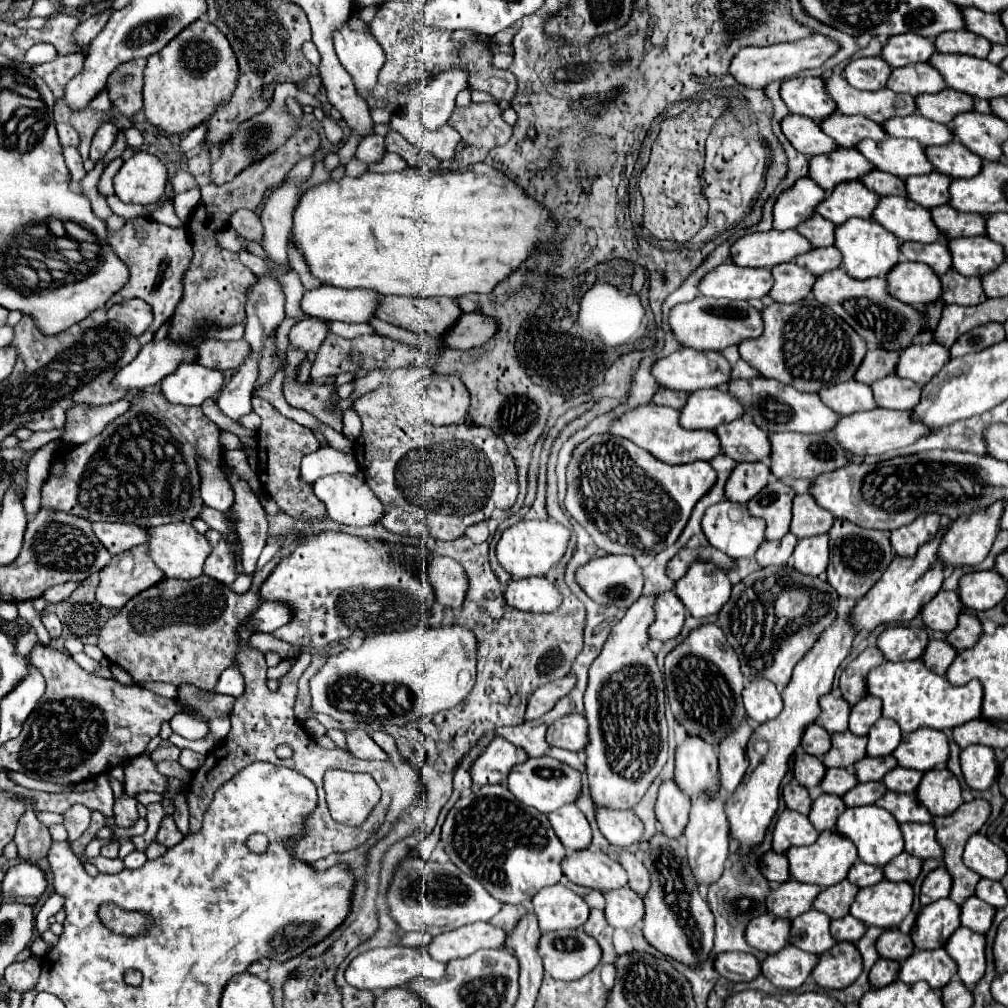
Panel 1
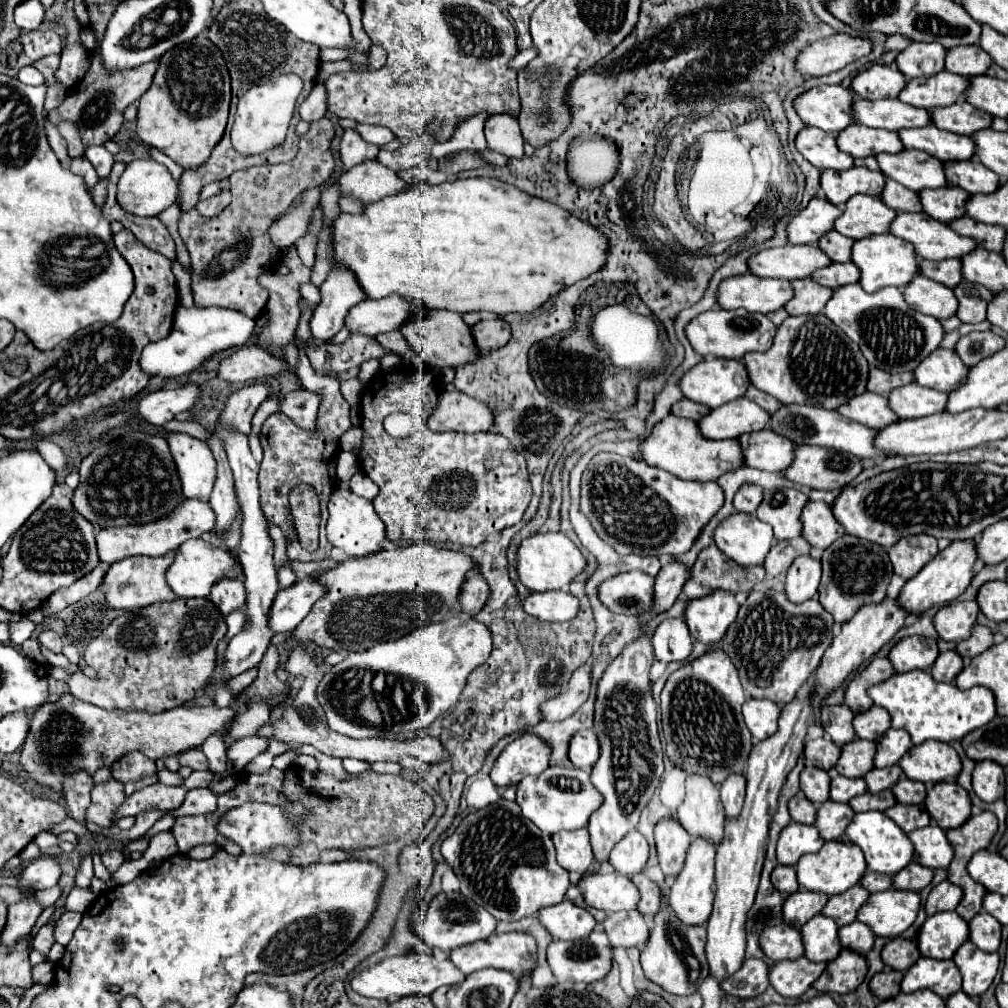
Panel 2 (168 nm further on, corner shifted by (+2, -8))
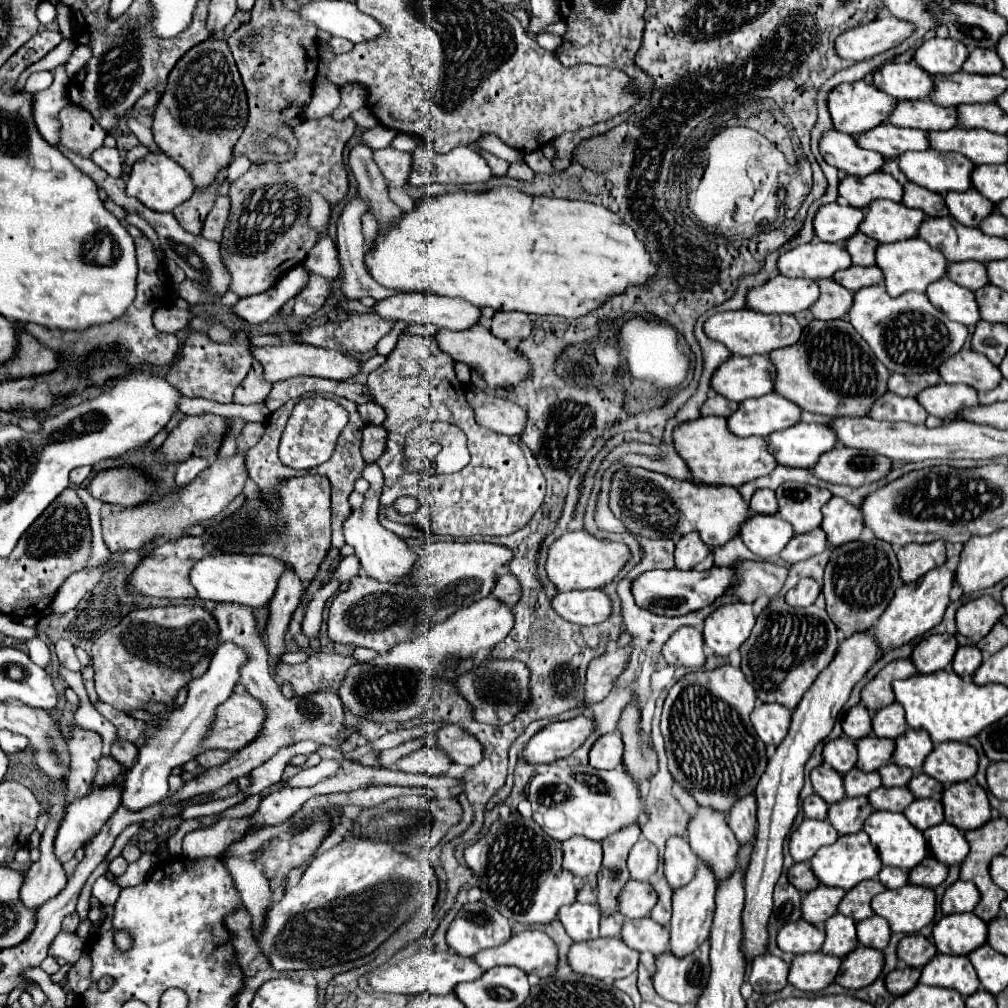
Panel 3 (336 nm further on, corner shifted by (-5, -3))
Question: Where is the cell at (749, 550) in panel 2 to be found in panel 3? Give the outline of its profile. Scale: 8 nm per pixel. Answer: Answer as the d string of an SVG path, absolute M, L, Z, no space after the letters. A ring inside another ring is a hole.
M752 514L740 528L742 542L760 558L776 556L792 538L792 526L778 514Z

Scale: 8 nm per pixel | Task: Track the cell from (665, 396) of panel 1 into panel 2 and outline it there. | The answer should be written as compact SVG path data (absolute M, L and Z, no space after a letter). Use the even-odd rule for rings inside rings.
M683 399L683 401L679 401L679 403L673 405L673 411L671 413L677 415L677 417L687 417L687 419L699 421L701 417L705 417L705 415L711 413L711 407L701 405L701 403L695 403L691 399Z

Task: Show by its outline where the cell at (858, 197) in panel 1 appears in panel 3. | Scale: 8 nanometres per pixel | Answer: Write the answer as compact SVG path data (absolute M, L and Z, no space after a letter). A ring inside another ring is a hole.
M872 200L864 210L864 224L860 232L872 236L878 242L896 242L918 236L918 226L924 220L924 212L914 210L892 200Z

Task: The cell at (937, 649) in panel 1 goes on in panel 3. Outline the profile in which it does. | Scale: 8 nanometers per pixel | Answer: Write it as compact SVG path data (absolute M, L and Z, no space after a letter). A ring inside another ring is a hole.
M960 646L954 654L952 660L952 670L962 676L962 678L970 678L978 666L982 664L982 652L974 646Z

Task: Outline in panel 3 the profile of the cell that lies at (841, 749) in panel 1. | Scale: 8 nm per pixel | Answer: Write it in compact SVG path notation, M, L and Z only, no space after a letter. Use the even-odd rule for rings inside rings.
M864 736L856 740L856 748L858 748L856 768L864 772L874 772L880 766L886 766L890 762L894 746L896 746L894 740L878 738L878 736Z

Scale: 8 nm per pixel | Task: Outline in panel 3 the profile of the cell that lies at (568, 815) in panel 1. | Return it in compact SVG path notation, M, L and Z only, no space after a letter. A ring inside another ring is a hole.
M572 836L562 842L564 850L564 868L570 870L578 878L592 876L600 870L602 864L602 846L584 836Z

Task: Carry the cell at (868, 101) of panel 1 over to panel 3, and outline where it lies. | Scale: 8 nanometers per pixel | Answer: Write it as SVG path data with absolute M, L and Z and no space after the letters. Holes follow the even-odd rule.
M902 100L888 116L888 122L904 128L948 130L956 126L956 108L942 108L930 100Z

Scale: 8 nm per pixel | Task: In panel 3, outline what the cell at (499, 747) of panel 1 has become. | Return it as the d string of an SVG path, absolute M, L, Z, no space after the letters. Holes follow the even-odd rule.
M586 716L570 720L550 722L538 734L530 738L522 752L522 760L528 764L552 764L572 754L592 732L592 722Z

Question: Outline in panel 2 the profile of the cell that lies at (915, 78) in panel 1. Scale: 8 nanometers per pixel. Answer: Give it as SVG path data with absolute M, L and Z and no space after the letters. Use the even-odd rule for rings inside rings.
M941 71L925 79L923 77L909 79L909 85L905 87L905 93L901 93L899 99L913 107L923 107L927 111L933 111L935 107L953 105L965 99L965 91L969 83L971 81L967 77L953 75L949 71Z

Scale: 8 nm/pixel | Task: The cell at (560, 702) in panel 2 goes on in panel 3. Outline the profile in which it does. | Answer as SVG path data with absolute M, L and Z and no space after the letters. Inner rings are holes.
M618 648L614 652L604 652L602 656L594 658L586 672L586 684L584 684L584 704L596 704L604 700L610 692L612 680L622 674L626 662L628 662L630 648Z

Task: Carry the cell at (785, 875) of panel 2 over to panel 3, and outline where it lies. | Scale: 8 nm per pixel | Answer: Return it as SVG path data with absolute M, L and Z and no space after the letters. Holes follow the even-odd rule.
M806 862L792 864L786 874L788 874L788 880L792 880L792 886L796 886L800 892L810 892L810 890L814 890L818 886L816 876L812 874L812 870L810 870L810 866Z

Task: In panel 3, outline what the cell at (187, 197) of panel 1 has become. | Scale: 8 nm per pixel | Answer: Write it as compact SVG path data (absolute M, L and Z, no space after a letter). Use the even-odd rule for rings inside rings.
M246 156L236 158L236 160L234 160L234 162L228 166L228 182L232 184L232 182L234 182L238 176L242 176L242 174L244 174L244 172L250 168L250 164L252 164L252 162L250 162Z

